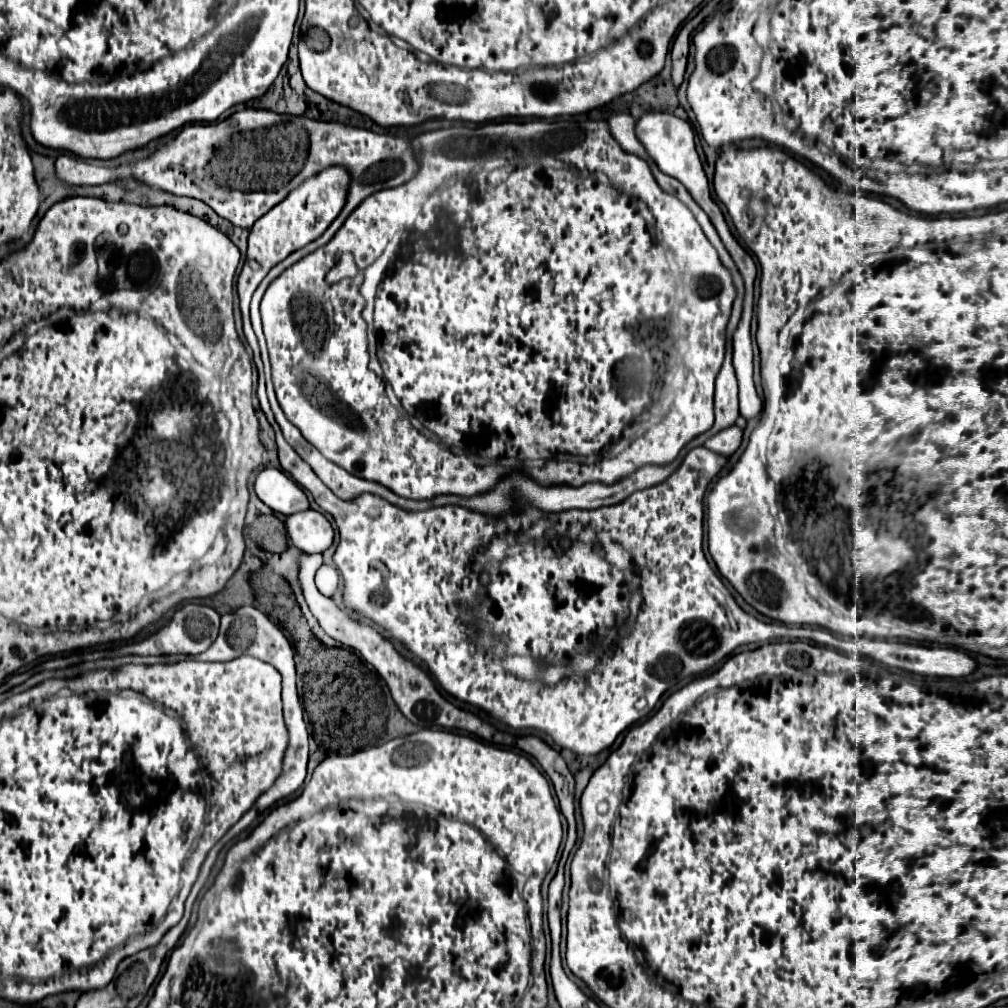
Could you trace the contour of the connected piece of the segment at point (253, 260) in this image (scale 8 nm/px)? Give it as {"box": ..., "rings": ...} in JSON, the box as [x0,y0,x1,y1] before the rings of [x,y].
{"box":[237,167,350,351],"rings":[[[342,167],[324,169],[322,173],[310,177],[306,183],[302,183],[298,189],[294,189],[282,203],[278,203],[266,215],[262,215],[250,229],[246,263],[238,277],[237,293],[242,319],[244,319],[244,335],[248,339],[248,345],[252,347],[252,351],[258,351],[258,341],[252,331],[250,315],[248,315],[248,305],[250,305],[252,293],[256,291],[260,281],[266,277],[266,273],[274,265],[284,261],[296,249],[302,249],[310,241],[318,239],[328,229],[328,225],[336,219],[336,215],[340,213],[340,209],[346,203],[348,183],[350,183],[350,175],[346,173],[346,169],[342,169]]]}

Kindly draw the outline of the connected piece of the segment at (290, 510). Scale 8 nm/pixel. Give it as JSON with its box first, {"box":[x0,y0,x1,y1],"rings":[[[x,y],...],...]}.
{"box":[254,469,310,517],"rings":[[[262,469],[254,479],[254,491],[264,505],[286,517],[310,507],[304,491],[278,469]]]}

